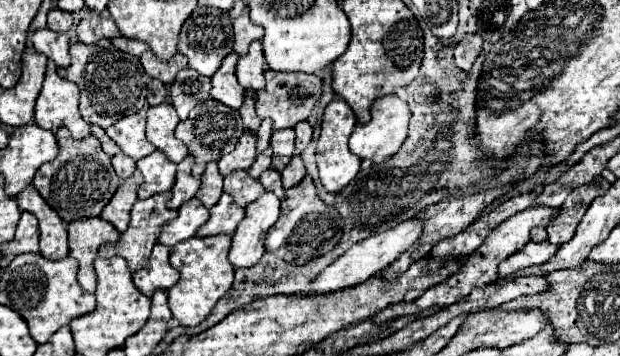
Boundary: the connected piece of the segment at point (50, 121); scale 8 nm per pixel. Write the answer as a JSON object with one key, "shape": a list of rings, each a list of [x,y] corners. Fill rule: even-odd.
{"shape":[[[50,60],[46,68],[46,80],[40,90],[40,96],[36,100],[36,110],[34,110],[34,120],[40,128],[56,132],[60,126],[66,126],[76,140],[82,140],[90,136],[90,124],[80,116],[78,112],[78,86],[74,82],[68,82],[56,74],[56,64]]]}

